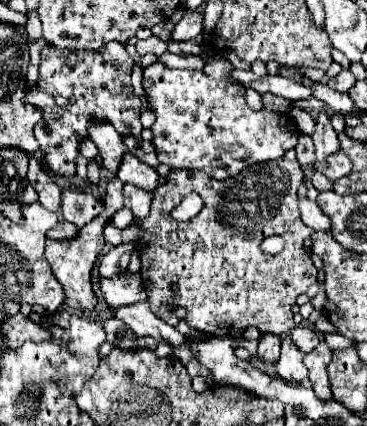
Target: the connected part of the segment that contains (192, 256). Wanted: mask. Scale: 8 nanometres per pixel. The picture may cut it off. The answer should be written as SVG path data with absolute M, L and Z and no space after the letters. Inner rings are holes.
M287 151L277 167L269 167L269 161L247 167L237 177L215 181L205 181L203 171L195 169L179 169L167 175L167 181L157 187L151 211L145 219L133 219L133 227L143 229L147 235L135 241L135 249L141 255L141 279L145 283L145 291L151 303L151 311L165 319L169 325L177 325L179 319L175 315L177 307L187 309L187 325L195 331L207 333L211 337L239 337L247 327L257 327L261 333L287 333L295 327L293 323L293 303L297 295L305 293L313 283L317 283L317 269L311 257L303 249L305 237L311 237L311 229L301 223L301 215L297 215L297 189L303 181L301 165L295 159L295 151ZM189 193L199 193L203 199L203 209L189 223L175 221L171 211L181 203L181 199ZM281 235L285 239L285 249L281 255L269 257L259 251L259 243L263 237ZM177 283L181 295L175 299L169 293L169 285Z

